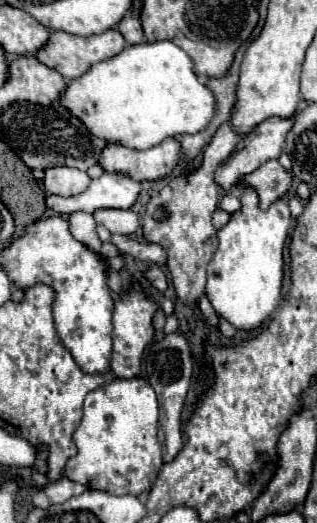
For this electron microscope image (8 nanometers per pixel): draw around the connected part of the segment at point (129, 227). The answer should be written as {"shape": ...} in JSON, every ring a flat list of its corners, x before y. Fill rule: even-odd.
{"shape":[[97,210,95,214,97,224,103,224,111,234,123,234,123,236,133,236,141,224,139,216,133,210]]}

